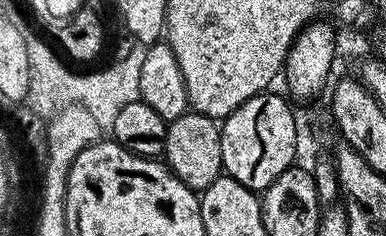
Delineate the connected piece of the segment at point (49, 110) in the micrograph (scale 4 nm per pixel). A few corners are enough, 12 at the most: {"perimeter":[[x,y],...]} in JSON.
{"perimeter":[[44,41],[26,42],[24,102],[44,120],[67,103],[110,132],[140,100],[149,45],[78,75]]}

